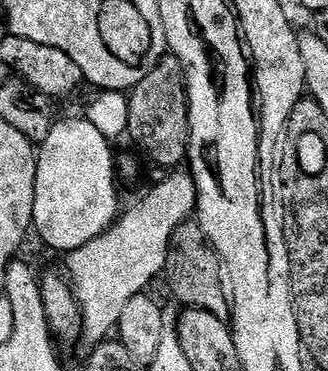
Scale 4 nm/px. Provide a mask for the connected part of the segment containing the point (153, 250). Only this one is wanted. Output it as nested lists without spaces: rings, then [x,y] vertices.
[[[183,169],[172,170],[168,175],[171,176],[164,183],[157,184],[148,195],[141,196],[128,211],[126,208],[106,231],[66,256],[65,271],[75,289],[75,302],[79,304],[82,330],[87,330],[87,339],[91,345],[104,342],[110,336],[107,334],[110,331],[112,334],[118,328],[125,304],[132,297],[144,294],[148,290],[147,286],[158,275],[160,278],[164,274],[171,252],[171,238],[181,224],[188,222],[196,214],[199,194],[195,188],[194,176]]]

